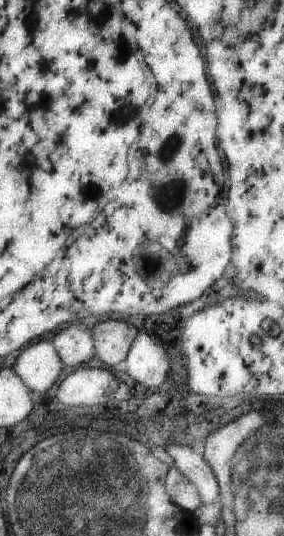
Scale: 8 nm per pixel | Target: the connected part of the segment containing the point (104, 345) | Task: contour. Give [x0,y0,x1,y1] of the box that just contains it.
[94,320,138,366]

